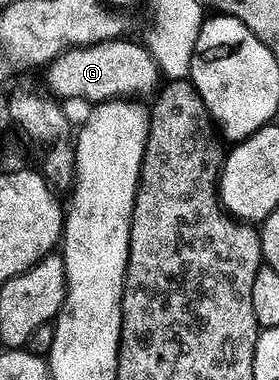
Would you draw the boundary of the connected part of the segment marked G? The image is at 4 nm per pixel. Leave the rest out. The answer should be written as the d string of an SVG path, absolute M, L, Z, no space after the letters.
M128 37L111 39L93 47L76 47L64 52L47 68L47 90L57 100L85 99L88 105L110 103L113 99L136 101L151 98L161 86L161 71L148 48L130 40Z

